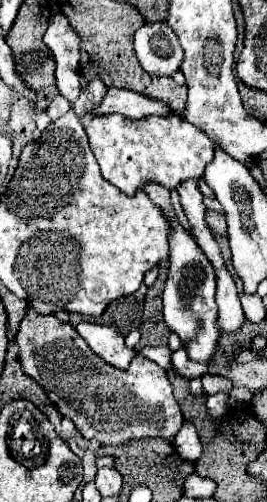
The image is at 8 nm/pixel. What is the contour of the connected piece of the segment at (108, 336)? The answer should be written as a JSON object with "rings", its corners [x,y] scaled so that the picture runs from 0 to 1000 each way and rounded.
{"rings":[[[303,641],[288,649],[296,669],[333,685],[333,693],[393,717],[408,729],[431,729],[446,737],[476,737],[491,717],[513,709],[506,693],[476,693],[468,677],[446,661],[431,661],[416,649]]]}

